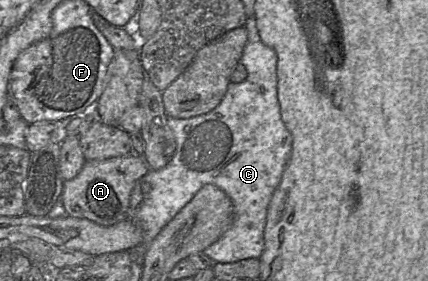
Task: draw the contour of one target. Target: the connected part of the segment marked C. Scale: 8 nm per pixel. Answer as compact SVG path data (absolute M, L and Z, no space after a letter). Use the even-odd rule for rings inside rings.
M247 17L246 24L244 27L247 30L247 43L244 47L240 63L247 70L247 78L241 83L230 82L227 87L226 93L222 98L221 102L218 106L216 106L212 111L201 114L198 116L194 116L187 119L177 119L168 117L167 123L171 128L175 141L176 141L176 150L175 153L170 160L170 162L160 170L149 170L147 174L145 174L142 178L138 179L137 182L147 182L151 185L151 191L147 194L144 194L144 198L142 203L135 209L133 209L130 213L130 218L133 222L141 229L143 240L140 245L141 250L141 262L143 265L143 255L145 254L145 250L151 241L158 235L158 233L175 217L175 215L189 202L192 200L194 195L201 189L205 184L213 184L220 188L225 194L230 198L233 204L233 222L230 228L213 244L208 246L203 253L207 255L210 259L212 259L215 263L231 263L237 262L244 259L259 258L264 250L264 229L266 225L266 217L267 217L267 209L268 205L271 201L272 195L281 182L283 172L288 164L290 159L290 155L292 153L292 136L289 130L286 128L280 112L280 105L278 101L278 93L277 93L277 54L271 47L264 44L260 38L255 17Z

